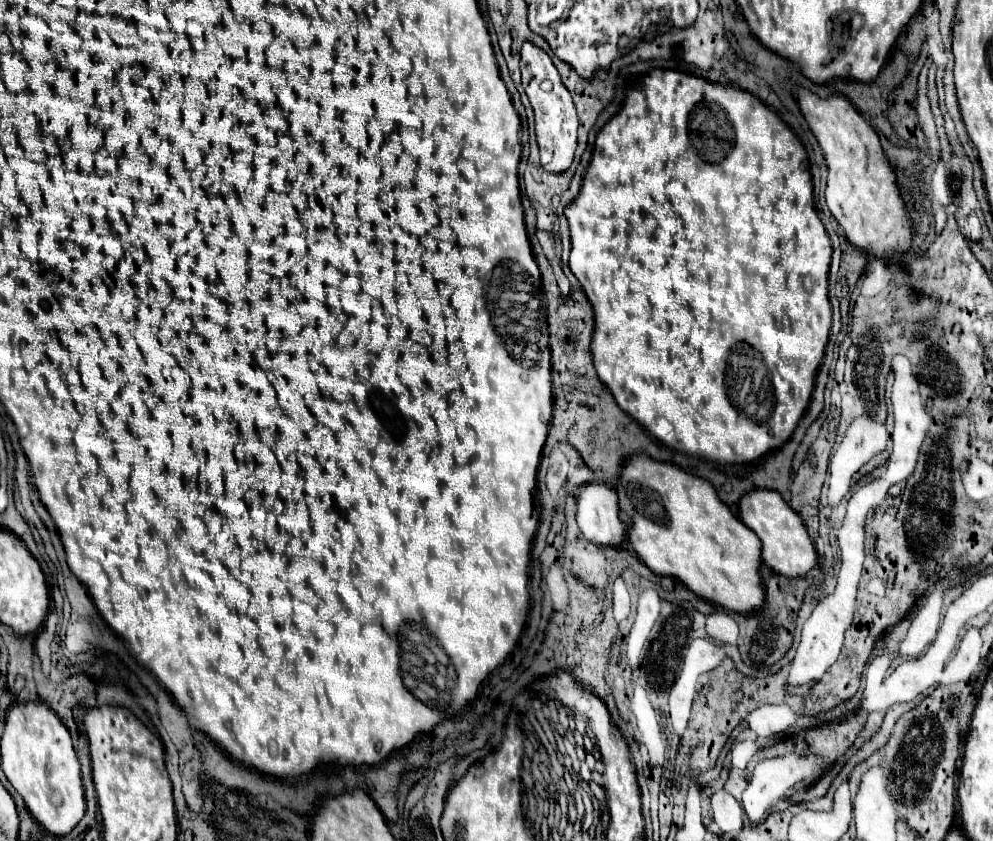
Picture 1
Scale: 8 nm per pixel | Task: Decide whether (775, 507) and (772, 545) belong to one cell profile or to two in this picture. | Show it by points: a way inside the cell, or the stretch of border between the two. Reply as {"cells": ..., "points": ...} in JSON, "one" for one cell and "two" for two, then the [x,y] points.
{"cells":"one","points":[[780,526]]}

